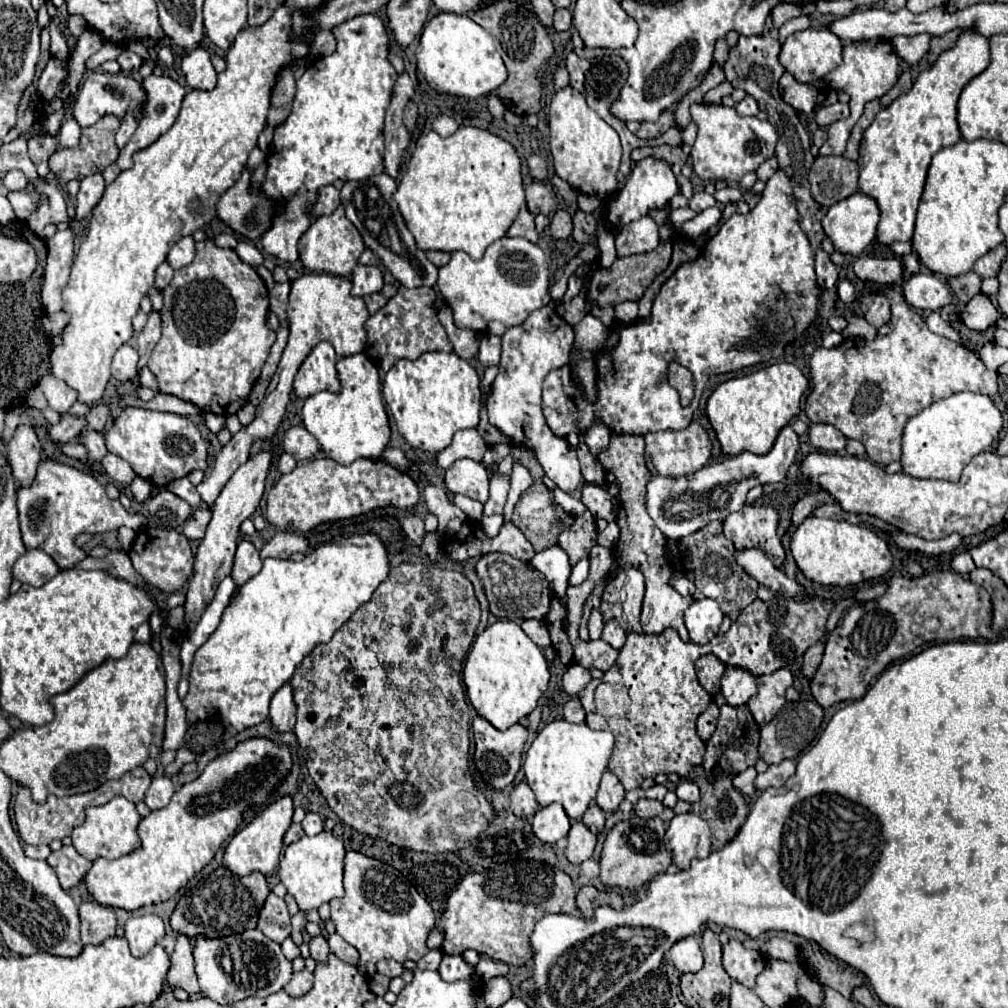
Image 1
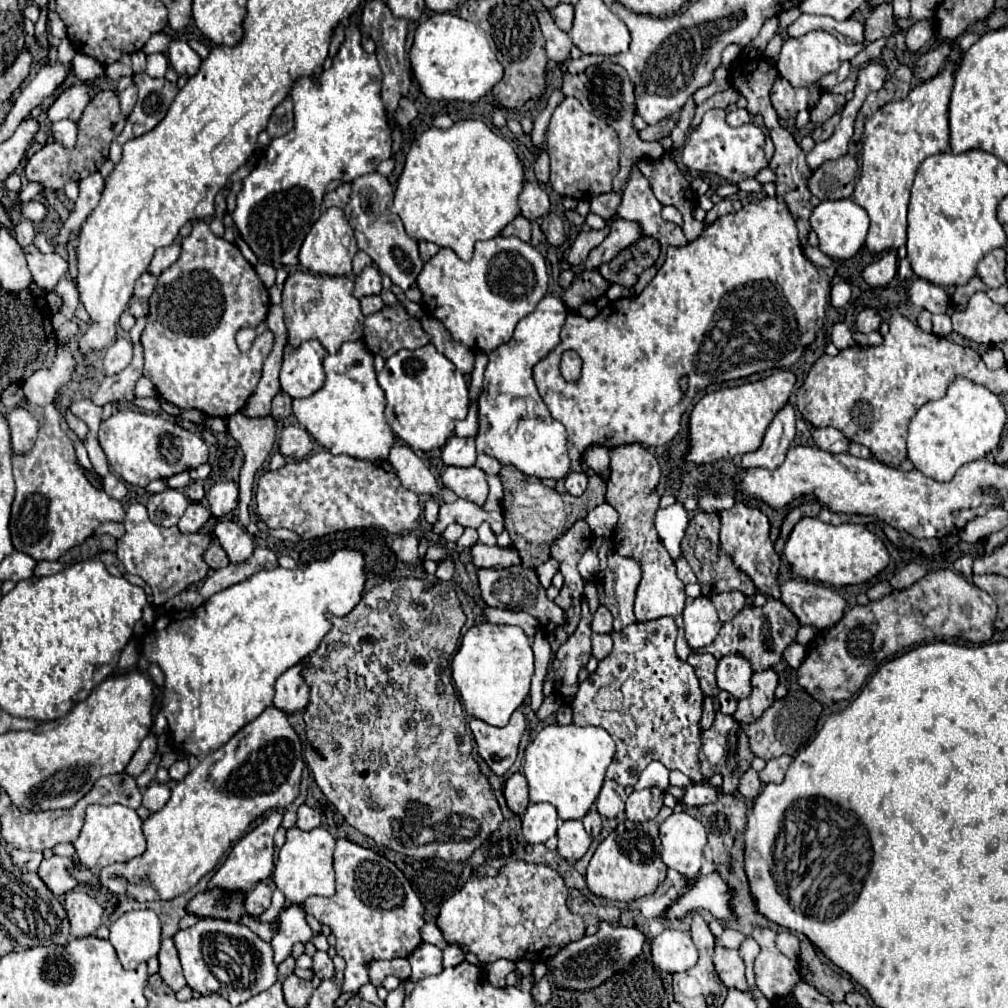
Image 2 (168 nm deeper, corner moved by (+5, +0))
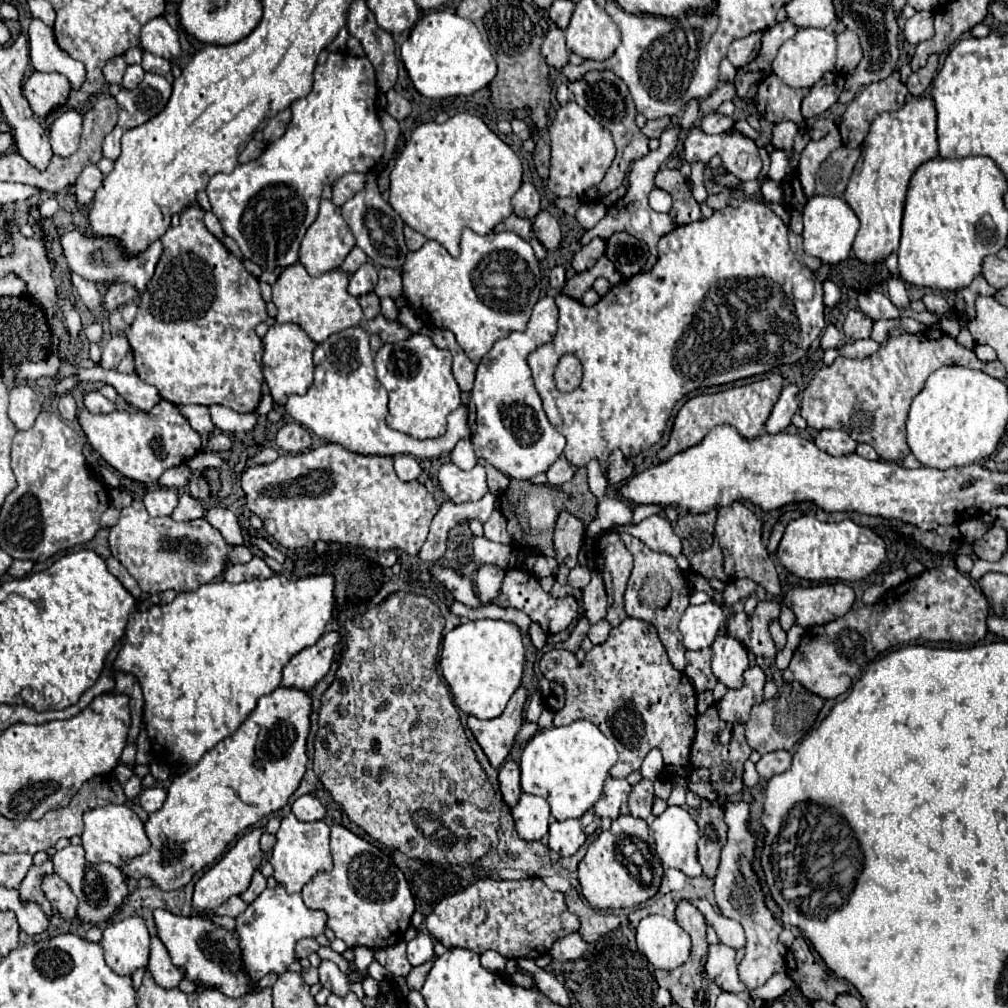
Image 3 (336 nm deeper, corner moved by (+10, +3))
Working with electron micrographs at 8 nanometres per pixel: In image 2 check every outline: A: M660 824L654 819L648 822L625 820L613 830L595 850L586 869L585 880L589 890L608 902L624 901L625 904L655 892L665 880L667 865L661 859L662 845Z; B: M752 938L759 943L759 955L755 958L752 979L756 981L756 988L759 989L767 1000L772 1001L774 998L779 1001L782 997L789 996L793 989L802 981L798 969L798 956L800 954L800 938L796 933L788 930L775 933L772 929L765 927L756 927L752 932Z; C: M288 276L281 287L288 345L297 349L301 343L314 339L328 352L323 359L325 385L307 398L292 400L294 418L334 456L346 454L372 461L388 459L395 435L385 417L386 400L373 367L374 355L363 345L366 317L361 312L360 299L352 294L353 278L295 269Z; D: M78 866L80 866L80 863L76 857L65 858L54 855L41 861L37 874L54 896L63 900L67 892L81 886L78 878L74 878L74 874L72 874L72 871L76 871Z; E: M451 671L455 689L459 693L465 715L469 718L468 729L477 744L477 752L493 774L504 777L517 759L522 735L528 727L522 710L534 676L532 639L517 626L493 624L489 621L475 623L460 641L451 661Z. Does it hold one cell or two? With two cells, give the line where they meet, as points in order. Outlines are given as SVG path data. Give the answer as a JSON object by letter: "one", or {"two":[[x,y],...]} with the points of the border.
{"A":"one","B":{"two":[[777,933],[775,945],[796,962]]},"C":{"two":[[361,339],[345,341],[335,353],[328,355]]},"D":"one","E":{"two":[[522,708],[518,708],[501,727],[476,717],[469,718]]}}

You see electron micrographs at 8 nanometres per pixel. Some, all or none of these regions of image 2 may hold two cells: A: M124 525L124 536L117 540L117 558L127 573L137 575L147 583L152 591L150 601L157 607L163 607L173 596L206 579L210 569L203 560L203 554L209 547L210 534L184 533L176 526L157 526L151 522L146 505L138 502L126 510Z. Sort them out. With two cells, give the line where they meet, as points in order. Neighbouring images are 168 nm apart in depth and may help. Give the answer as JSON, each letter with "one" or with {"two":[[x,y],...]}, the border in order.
{"A":"one"}

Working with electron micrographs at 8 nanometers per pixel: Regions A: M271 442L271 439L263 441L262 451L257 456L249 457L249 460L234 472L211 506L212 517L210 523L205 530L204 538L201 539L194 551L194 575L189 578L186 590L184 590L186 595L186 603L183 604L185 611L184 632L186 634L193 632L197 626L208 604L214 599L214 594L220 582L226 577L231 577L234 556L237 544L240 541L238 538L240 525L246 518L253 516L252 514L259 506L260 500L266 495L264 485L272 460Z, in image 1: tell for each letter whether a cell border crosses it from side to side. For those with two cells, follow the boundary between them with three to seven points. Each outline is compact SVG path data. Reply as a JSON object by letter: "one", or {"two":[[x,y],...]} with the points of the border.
{"A":"one"}

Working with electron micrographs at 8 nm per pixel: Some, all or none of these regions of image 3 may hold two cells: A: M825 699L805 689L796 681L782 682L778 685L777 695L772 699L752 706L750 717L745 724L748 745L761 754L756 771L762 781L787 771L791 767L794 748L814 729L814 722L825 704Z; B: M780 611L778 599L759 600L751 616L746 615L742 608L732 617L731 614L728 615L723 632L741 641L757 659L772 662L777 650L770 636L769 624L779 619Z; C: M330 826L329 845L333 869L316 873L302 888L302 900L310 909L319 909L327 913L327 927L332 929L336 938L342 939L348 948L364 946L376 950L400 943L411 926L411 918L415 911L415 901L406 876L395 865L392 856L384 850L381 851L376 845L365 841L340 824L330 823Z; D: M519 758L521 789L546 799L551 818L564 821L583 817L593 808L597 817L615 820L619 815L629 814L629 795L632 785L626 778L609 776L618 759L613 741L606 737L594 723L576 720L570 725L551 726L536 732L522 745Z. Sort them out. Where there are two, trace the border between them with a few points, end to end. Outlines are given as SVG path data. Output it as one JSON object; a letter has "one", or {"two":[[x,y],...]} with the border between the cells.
{"A":{"two":[[791,752],[778,749],[761,754]]},"B":"one","C":"one","D":{"two":[[609,776],[603,783],[602,796],[593,807]]}}

